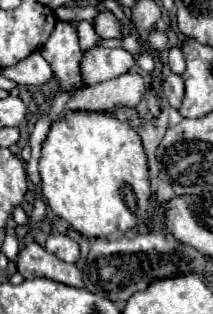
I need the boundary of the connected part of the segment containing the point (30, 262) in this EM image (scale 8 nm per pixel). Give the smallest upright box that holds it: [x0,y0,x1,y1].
[16,242,82,288]

